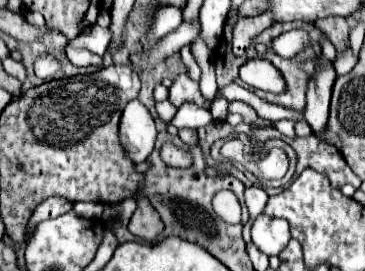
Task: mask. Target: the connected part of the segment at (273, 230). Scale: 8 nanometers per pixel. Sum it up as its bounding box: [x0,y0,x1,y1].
[252,215,290,255]

